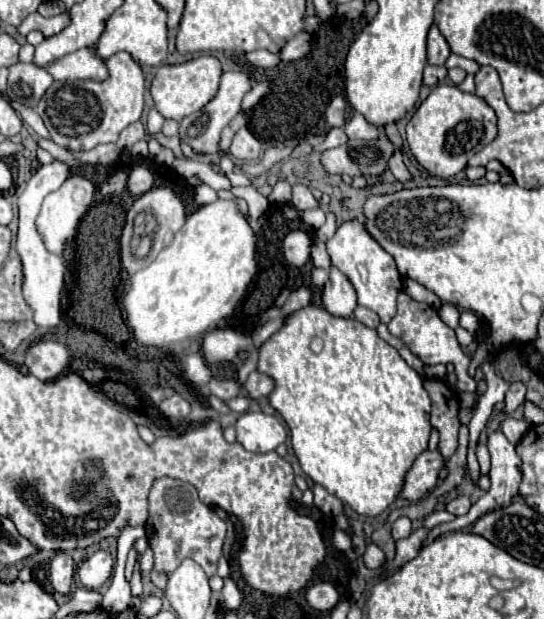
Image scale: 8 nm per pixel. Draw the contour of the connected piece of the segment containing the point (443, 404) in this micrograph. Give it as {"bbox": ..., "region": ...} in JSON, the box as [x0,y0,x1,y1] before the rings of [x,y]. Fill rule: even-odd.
{"bbox":[423,380,459,462],"region":[[[423,380],[423,386],[431,398],[431,426],[439,432],[439,452],[445,462],[457,450],[457,432],[459,421],[459,397],[443,380]]]}

